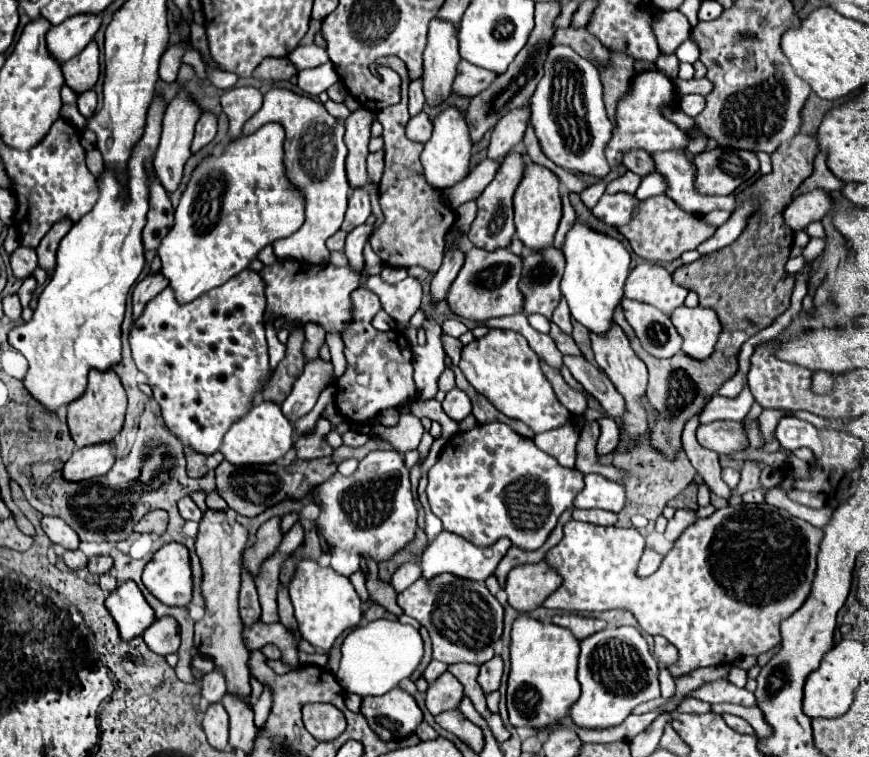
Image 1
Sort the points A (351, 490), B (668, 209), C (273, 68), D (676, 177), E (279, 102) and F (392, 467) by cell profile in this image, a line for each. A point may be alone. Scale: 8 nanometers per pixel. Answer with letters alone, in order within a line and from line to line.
A F
B
C
D
E

